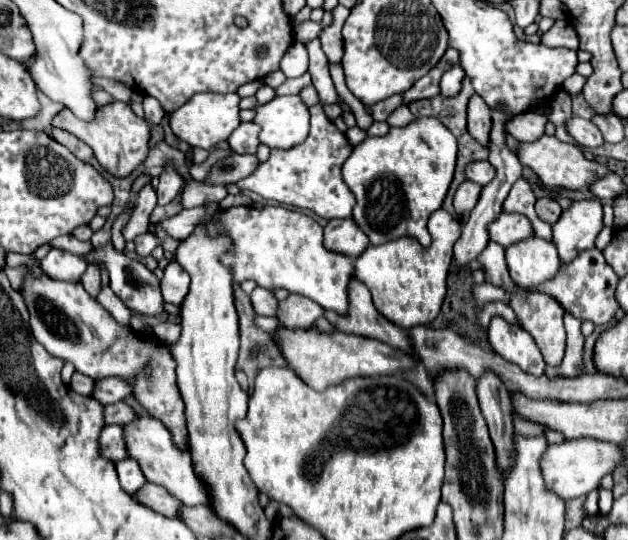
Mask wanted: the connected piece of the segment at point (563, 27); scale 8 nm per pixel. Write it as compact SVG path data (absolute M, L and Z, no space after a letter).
M555 20L553 28L549 32L543 34L541 42L545 46L553 46L553 48L571 48L571 50L577 50L579 48L579 38L577 38L577 32L573 30L571 22L567 20Z

